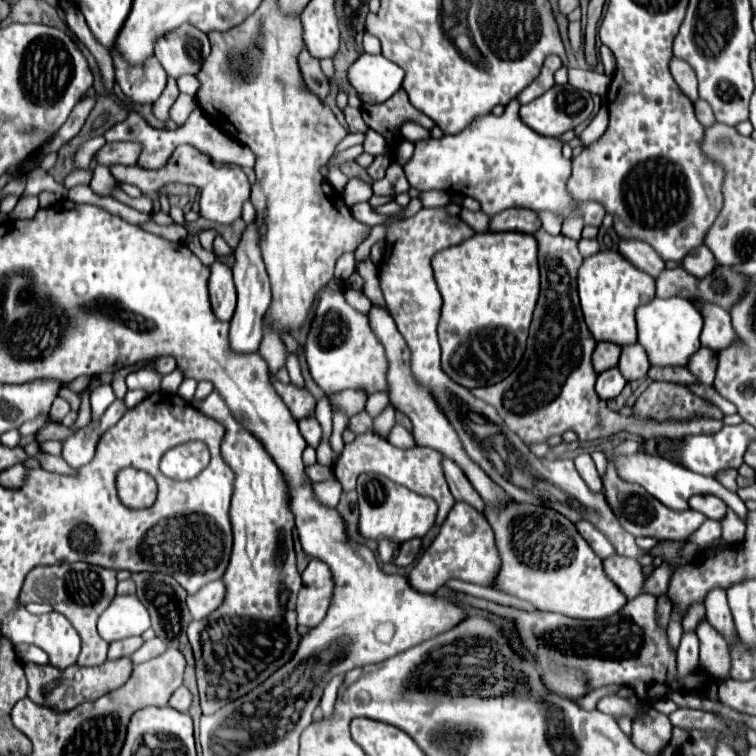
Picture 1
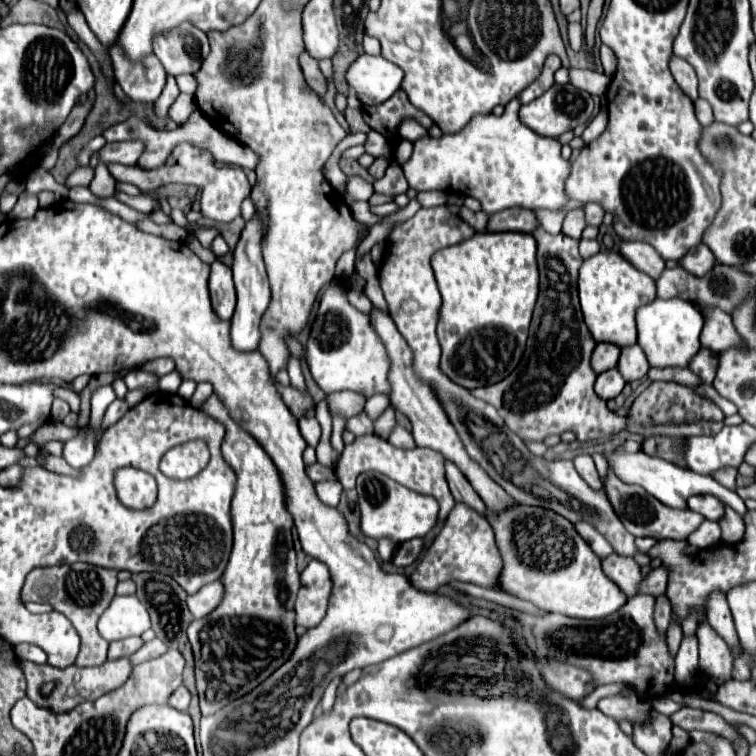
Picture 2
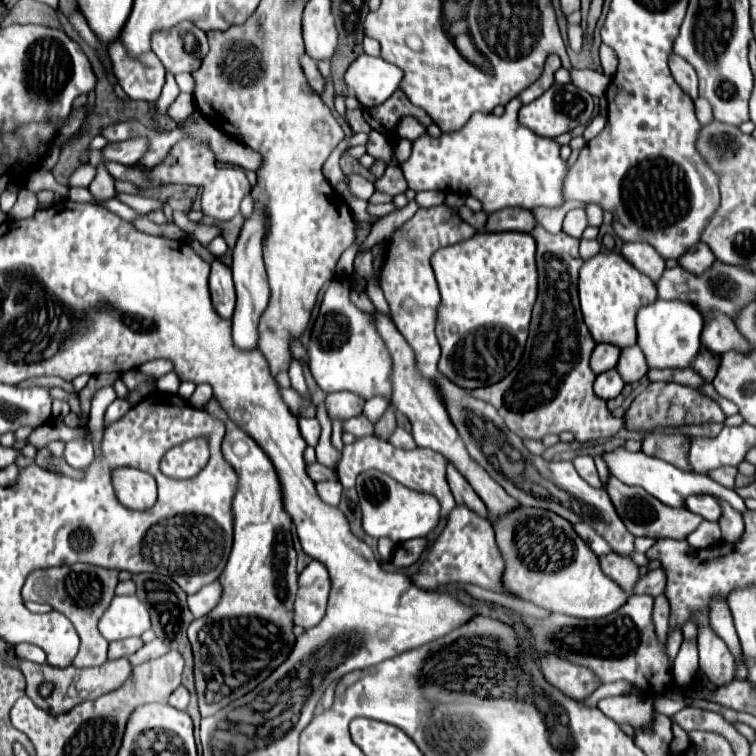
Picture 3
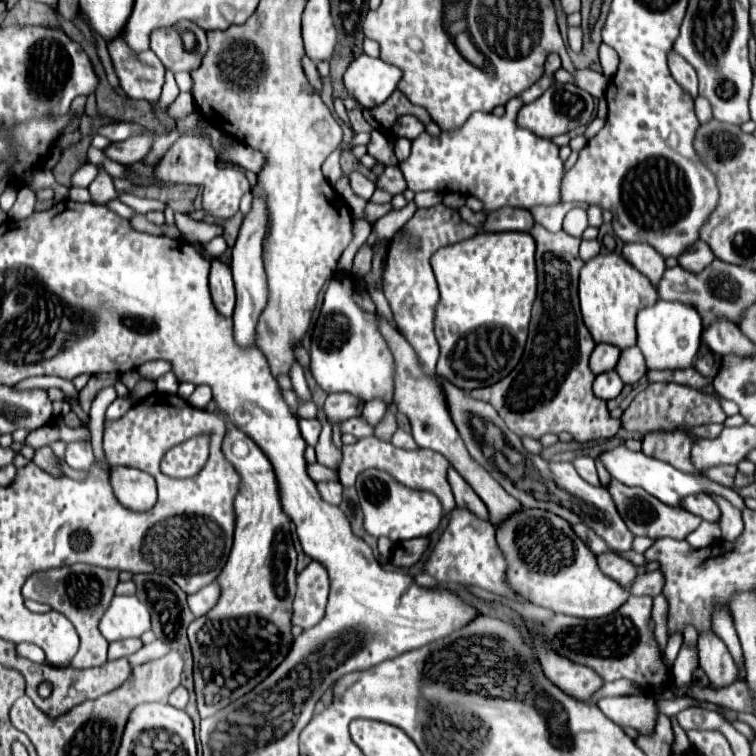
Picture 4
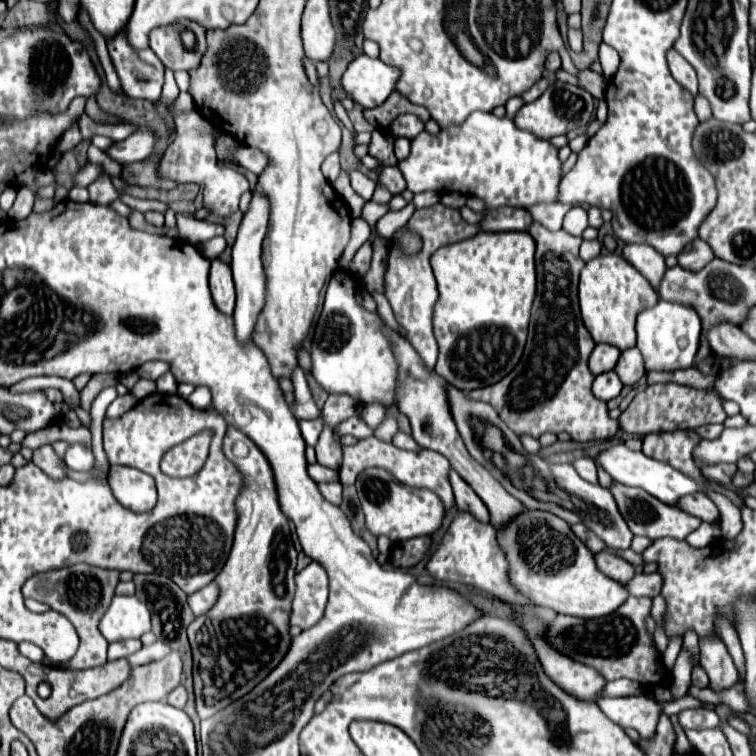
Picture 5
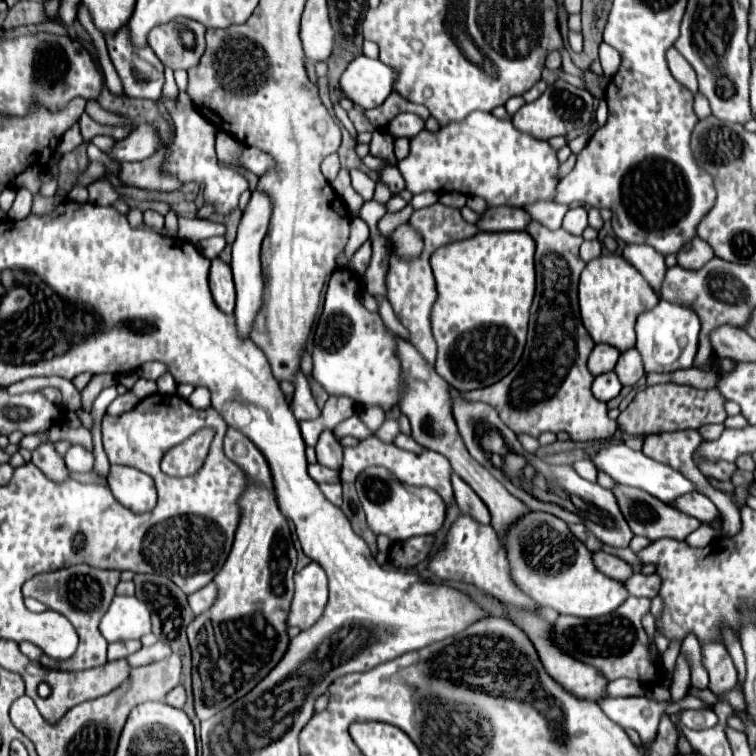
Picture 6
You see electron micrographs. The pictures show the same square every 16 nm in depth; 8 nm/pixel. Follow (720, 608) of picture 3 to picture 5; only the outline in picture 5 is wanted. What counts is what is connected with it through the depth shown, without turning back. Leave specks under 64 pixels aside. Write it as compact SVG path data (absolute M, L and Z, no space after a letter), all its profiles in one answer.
M720 618L716 626L718 626L720 638L724 640L724 644L726 644L726 648L728 648L728 652L730 652L730 656L732 656L736 668L738 668L738 680L742 682L746 668L744 668L744 654L742 654L740 640L738 640L738 636L736 636L736 630L734 630L734 626L732 626L726 618Z

